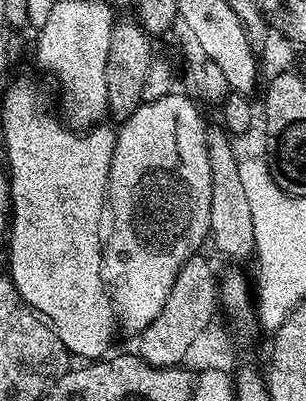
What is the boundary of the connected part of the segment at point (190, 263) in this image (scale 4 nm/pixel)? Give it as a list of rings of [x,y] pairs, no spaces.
[[[201,253],[193,255],[185,262],[183,269],[179,269],[179,277],[175,277],[175,285],[171,285],[167,302],[163,309],[159,309],[159,317],[155,317],[155,321],[151,321],[151,325],[147,325],[147,329],[143,329],[141,334],[136,336],[136,354],[153,367],[175,367],[183,364],[190,344],[194,343],[195,337],[198,337],[209,323],[214,322],[216,315],[213,314],[219,311],[219,275],[218,272],[213,272],[212,265],[203,256]]]

